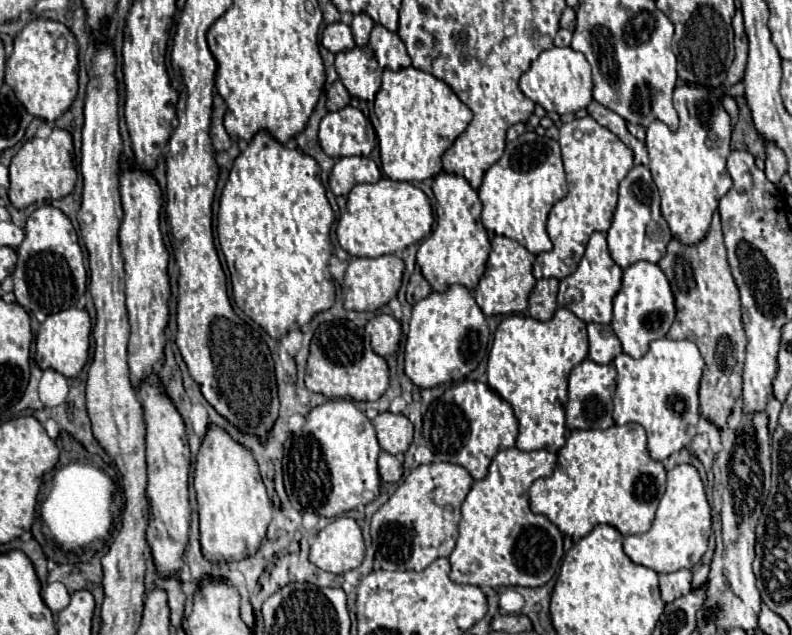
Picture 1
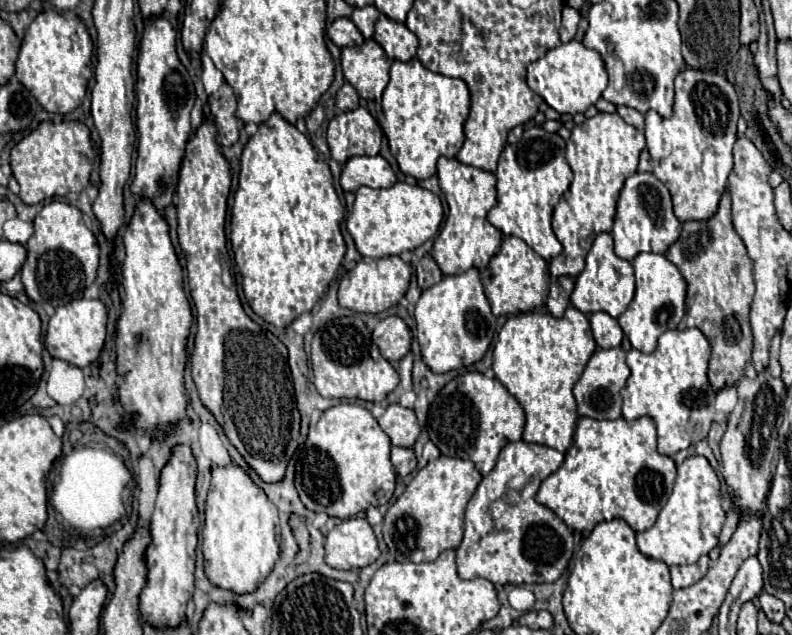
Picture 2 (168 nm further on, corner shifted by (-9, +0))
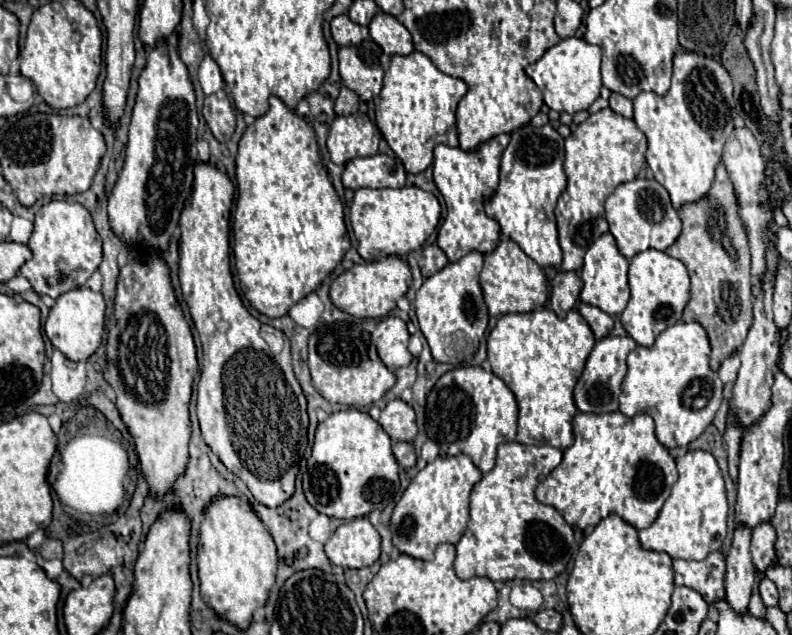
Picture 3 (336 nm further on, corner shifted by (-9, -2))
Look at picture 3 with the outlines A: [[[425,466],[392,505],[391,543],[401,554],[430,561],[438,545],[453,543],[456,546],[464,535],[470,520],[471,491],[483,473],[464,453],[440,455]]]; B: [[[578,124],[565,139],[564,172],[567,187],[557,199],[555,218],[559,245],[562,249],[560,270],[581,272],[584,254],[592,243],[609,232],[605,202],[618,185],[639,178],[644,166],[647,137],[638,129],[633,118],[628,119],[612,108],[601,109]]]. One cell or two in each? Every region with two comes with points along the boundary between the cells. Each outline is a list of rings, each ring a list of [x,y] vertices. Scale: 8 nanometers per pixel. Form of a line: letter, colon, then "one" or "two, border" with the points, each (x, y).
A: one
B: one

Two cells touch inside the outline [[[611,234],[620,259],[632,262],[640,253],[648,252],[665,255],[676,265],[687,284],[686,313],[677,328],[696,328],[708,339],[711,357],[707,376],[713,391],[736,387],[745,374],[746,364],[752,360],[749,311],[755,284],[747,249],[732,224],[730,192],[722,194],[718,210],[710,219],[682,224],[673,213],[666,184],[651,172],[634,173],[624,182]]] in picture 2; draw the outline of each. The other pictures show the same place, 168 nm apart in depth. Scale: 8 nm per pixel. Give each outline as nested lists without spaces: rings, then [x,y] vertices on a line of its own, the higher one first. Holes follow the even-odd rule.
[[[637,172],[626,179],[618,198],[616,216],[611,231],[615,252],[620,259],[632,262],[640,253],[665,255],[682,230],[682,222],[673,213],[671,195],[660,179],[651,172]]]
[[[727,190],[720,198],[716,214],[706,221],[682,224],[680,238],[668,248],[666,259],[676,265],[687,284],[686,313],[679,331],[696,328],[711,345],[707,376],[713,391],[737,386],[746,364],[752,360],[753,333],[749,311],[755,292],[753,267],[744,242],[734,230],[731,219],[731,196]]]

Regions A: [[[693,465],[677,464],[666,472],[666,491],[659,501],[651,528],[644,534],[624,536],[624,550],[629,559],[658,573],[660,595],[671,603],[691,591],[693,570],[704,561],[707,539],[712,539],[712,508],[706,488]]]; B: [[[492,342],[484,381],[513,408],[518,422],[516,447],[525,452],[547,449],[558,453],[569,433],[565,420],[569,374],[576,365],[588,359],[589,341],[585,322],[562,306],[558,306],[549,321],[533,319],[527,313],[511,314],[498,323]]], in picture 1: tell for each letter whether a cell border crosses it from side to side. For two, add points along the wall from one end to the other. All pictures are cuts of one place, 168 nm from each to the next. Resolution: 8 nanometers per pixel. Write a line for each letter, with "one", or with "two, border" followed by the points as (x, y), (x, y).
A: two, border (692, 571), (683, 568), (658, 574)
B: one

